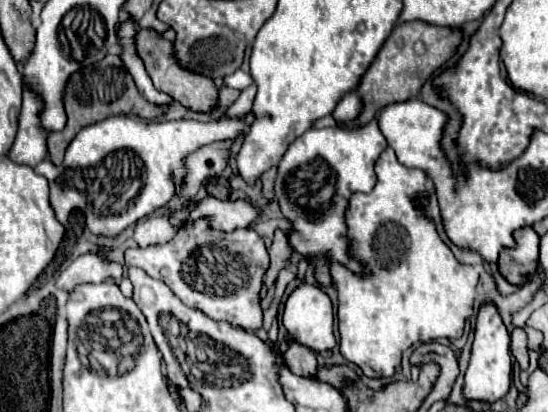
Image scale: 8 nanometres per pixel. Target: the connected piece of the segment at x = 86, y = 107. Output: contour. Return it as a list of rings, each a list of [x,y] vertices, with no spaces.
[[[105,56],[97,68],[81,68],[81,72],[75,72],[73,76],[69,76],[65,90],[63,90],[63,106],[65,106],[65,128],[51,132],[47,136],[47,150],[49,150],[49,160],[53,164],[61,164],[63,160],[63,152],[65,146],[75,138],[75,134],[89,124],[97,124],[109,116],[119,116],[119,114],[127,114],[127,116],[139,116],[143,120],[155,120],[159,114],[163,114],[161,106],[153,106],[149,104],[137,90],[133,78],[129,76],[129,72],[123,68],[119,56]]]

